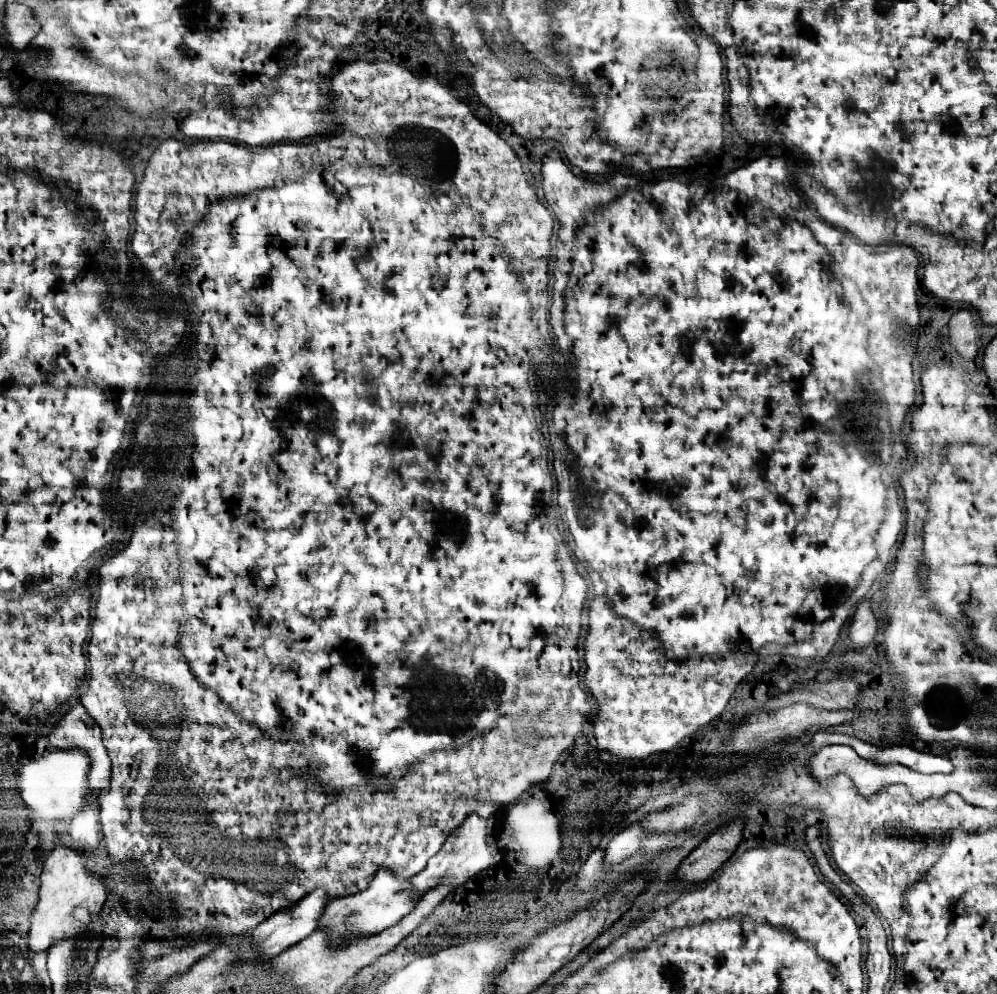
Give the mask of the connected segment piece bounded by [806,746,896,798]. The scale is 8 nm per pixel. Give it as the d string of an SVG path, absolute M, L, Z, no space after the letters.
M822 746L808 760L808 770L814 778L824 780L836 774L848 774L860 796L872 794L894 784L894 764L876 764L860 758L850 746Z

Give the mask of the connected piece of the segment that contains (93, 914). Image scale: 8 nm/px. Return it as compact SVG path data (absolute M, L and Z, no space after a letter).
M64 846L52 848L44 860L40 900L32 914L28 946L40 952L40 950L48 950L48 946L56 940L90 932L94 924L100 924L100 912L104 902L106 902L104 878L96 876L86 868L82 854L72 850L64 852Z

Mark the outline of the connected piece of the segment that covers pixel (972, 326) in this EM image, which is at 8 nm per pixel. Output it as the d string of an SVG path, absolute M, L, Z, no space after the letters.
M962 308L950 318L950 344L962 358L974 360L978 352L978 324L972 308Z

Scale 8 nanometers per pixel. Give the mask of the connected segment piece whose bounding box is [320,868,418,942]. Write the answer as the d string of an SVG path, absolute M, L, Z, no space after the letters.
M380 868L366 890L332 900L324 910L320 928L330 928L334 938L338 938L338 942L346 936L376 934L380 930L386 930L388 926L394 926L400 918L404 918L416 906L416 902L418 898L416 894L412 894L410 880L400 878L392 868Z

